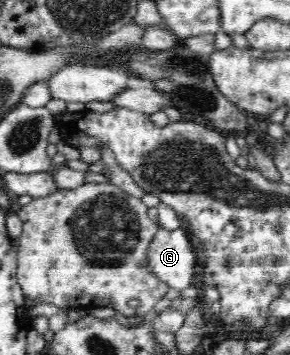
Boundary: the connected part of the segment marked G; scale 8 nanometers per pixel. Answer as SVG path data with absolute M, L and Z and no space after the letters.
M160 227L146 247L146 270L154 275L163 286L175 290L184 290L193 285L194 267L197 259L194 259L194 251L190 250L190 240L182 229L168 230Z

